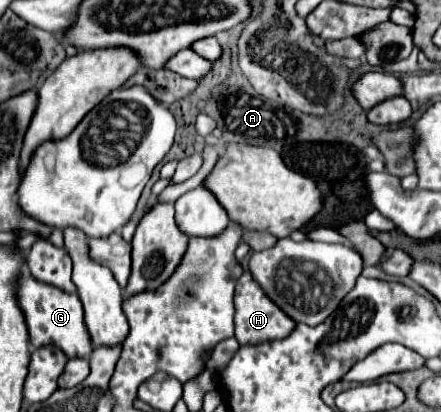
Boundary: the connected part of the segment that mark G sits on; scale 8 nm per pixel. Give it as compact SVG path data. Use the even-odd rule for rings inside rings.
M23 275L19 279L19 289L17 289L19 305L23 309L27 327L29 327L29 337L35 347L41 345L57 345L65 351L67 357L89 357L93 351L91 335L85 327L85 317L83 317L83 307L79 297L73 293L65 293L53 285L45 285L29 275Z

